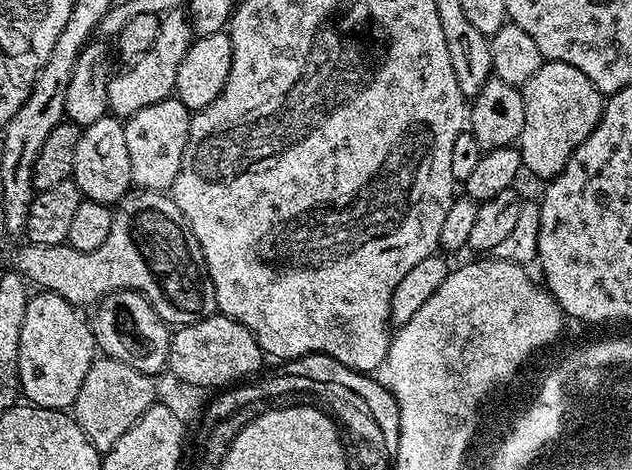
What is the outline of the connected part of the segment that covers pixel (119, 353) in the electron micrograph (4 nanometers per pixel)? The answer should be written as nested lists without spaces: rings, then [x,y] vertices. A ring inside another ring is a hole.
[[[121,289],[104,297],[94,310],[95,318],[92,316],[89,321],[98,352],[133,367],[133,371],[148,375],[156,375],[162,369],[164,372],[173,333],[167,322],[160,319],[159,309],[151,305],[154,304],[148,298],[132,289]]]

